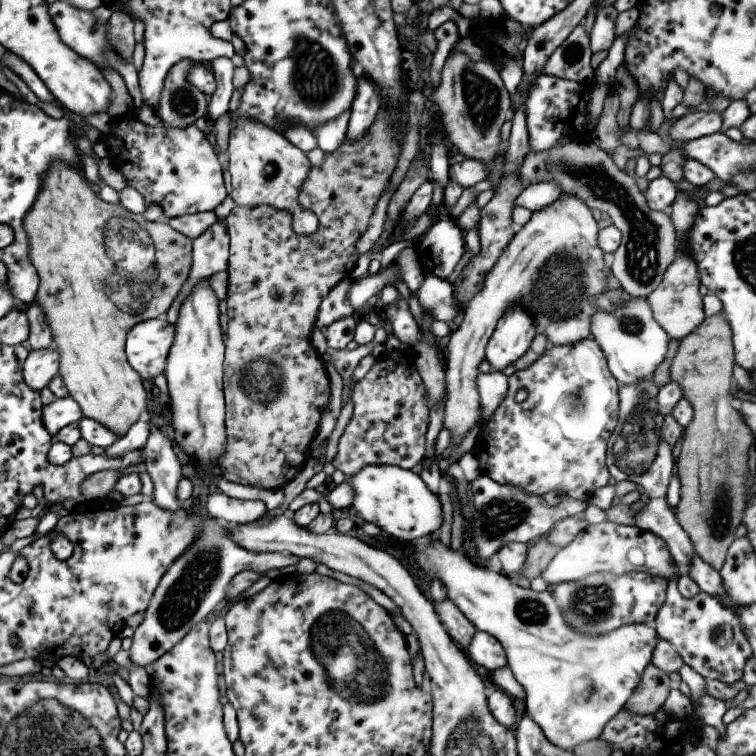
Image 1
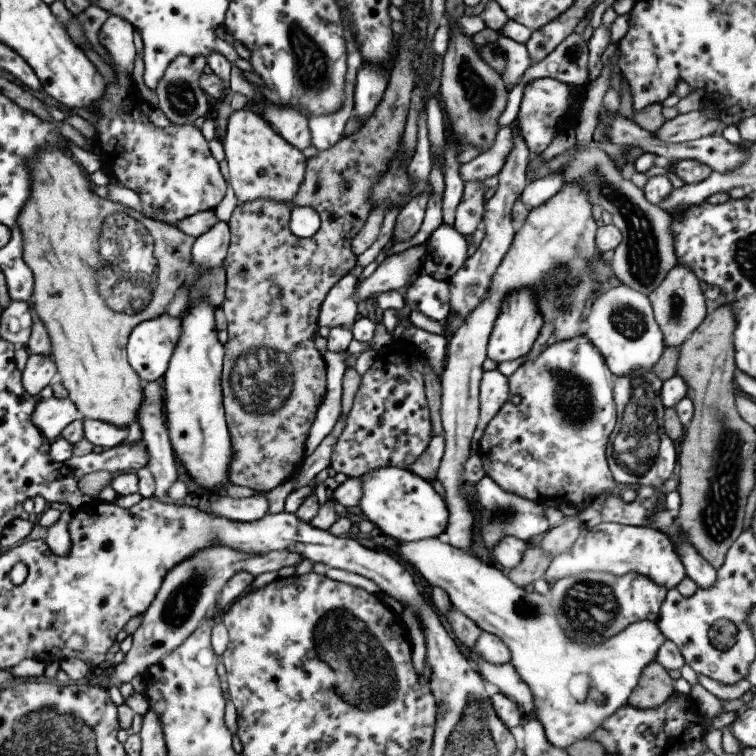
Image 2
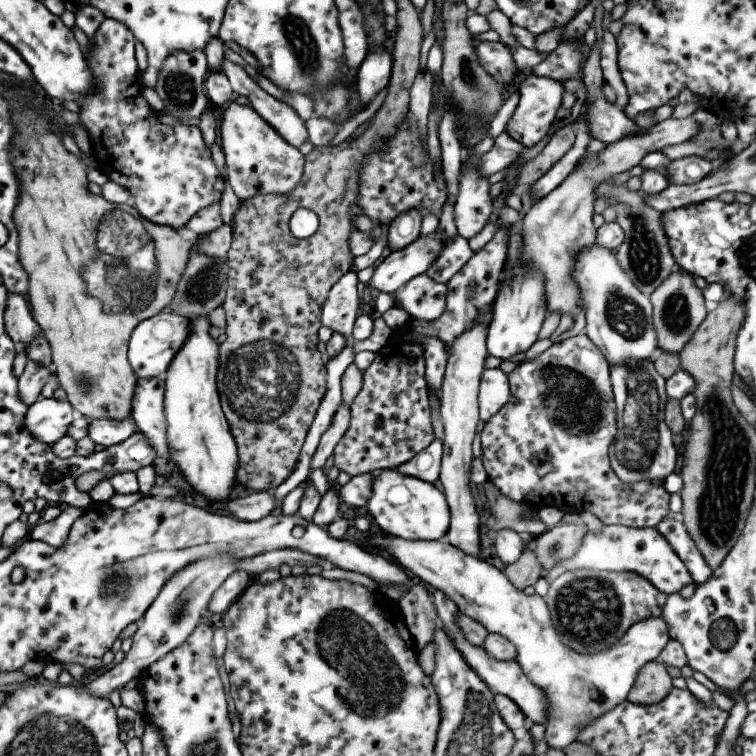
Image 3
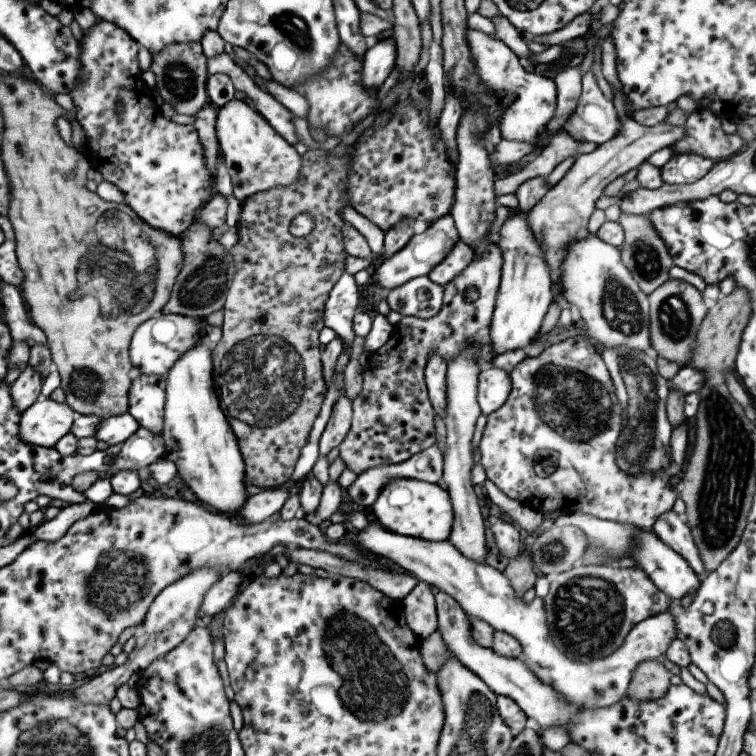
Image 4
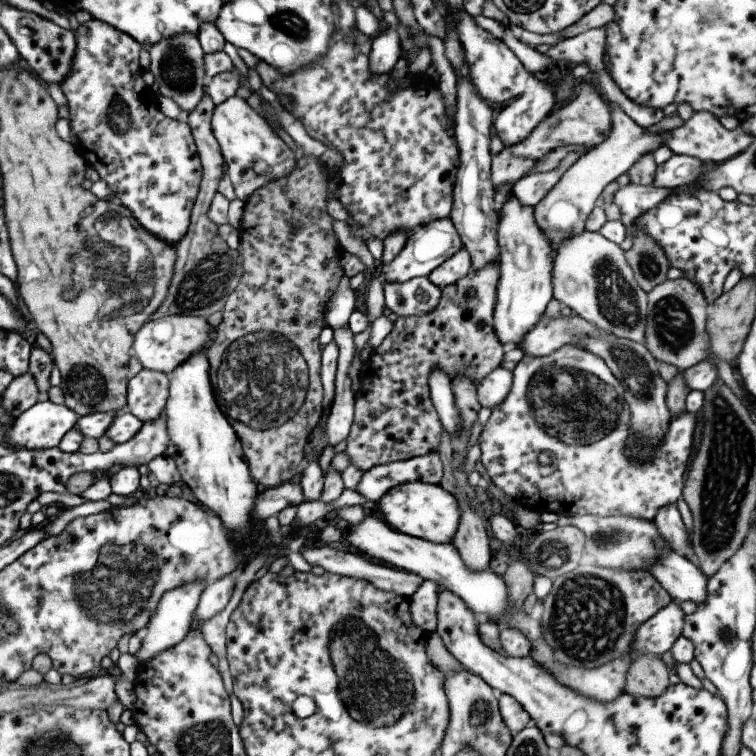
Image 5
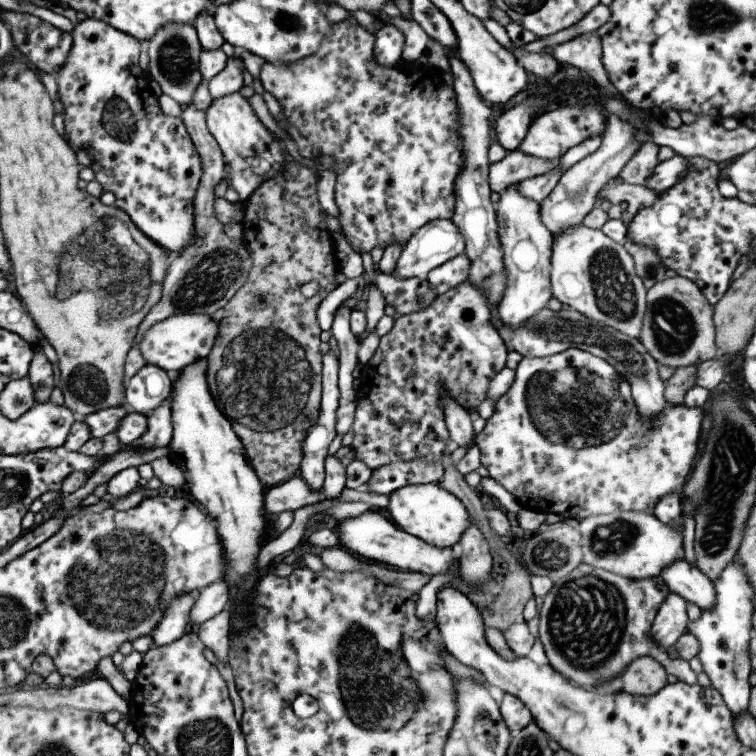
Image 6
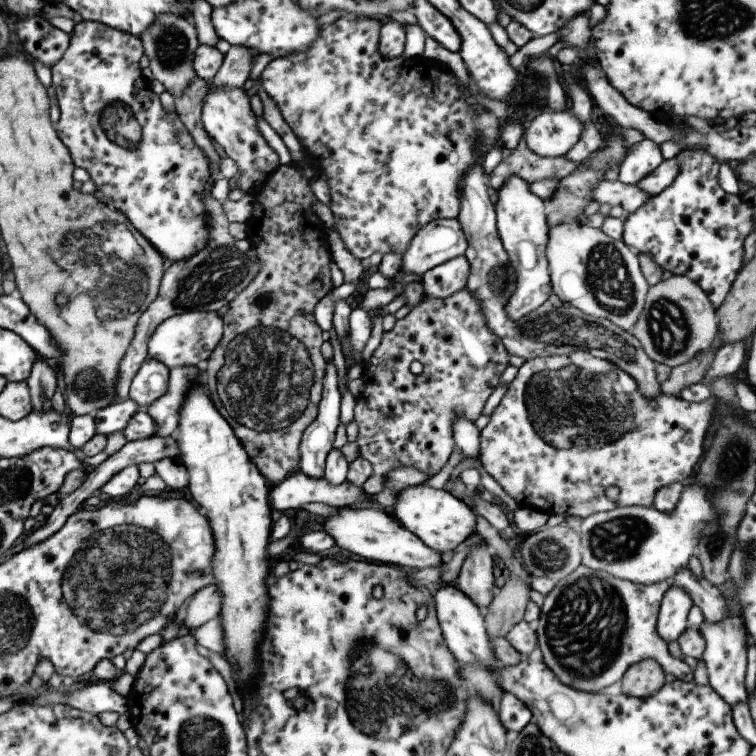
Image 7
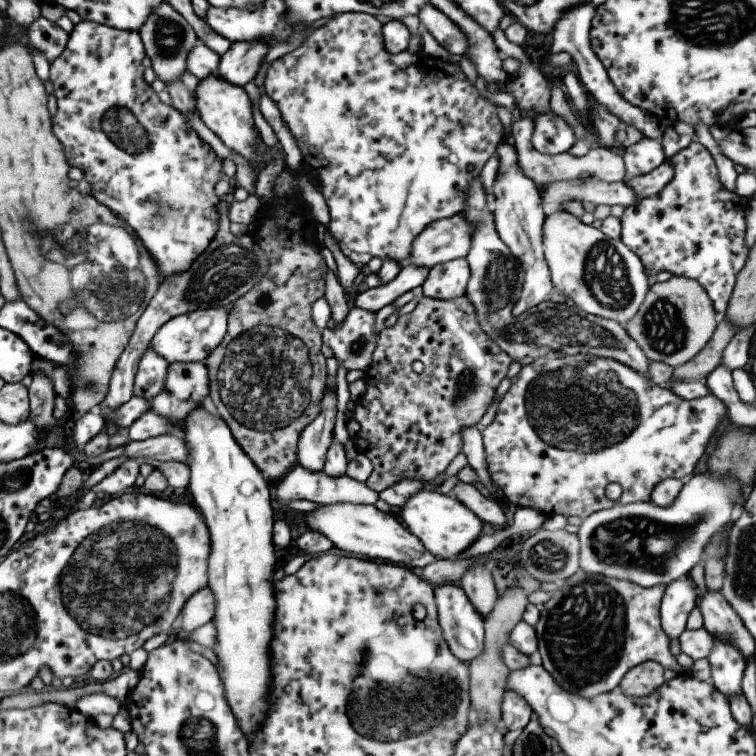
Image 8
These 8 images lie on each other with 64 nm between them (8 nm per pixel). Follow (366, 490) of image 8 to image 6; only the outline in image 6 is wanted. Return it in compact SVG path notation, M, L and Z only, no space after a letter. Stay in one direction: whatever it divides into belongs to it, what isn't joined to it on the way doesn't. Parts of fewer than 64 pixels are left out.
M297 474L277 486L266 488L263 497L264 512L278 515L280 512L294 511L323 500L327 500L323 491L311 490Z

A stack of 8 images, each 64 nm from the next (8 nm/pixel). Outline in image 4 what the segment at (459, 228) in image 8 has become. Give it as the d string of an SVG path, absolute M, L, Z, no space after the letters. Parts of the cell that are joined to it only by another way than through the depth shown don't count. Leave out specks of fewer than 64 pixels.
M447 213L445 216L429 223L428 227L420 234L413 234L410 241L399 252L388 259L384 259L371 273L374 284L381 286L383 292L386 292L412 278L426 275L446 257L446 254L449 254L457 241L459 241L459 237L454 222L451 215Z

